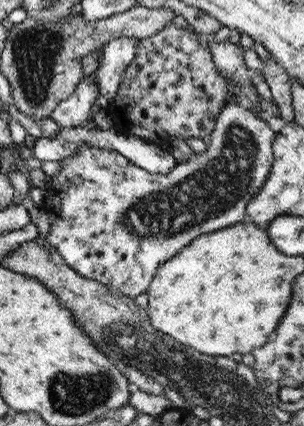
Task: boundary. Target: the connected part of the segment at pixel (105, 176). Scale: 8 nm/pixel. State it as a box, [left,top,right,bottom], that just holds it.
[38,35,276,299]

